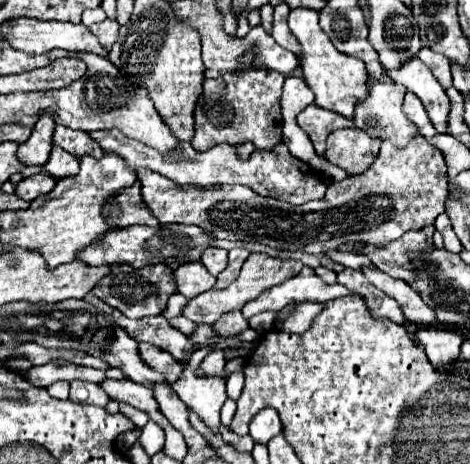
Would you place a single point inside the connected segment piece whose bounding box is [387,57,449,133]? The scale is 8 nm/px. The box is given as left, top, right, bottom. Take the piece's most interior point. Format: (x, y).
(413, 74)

